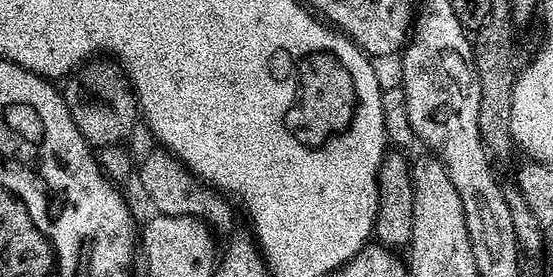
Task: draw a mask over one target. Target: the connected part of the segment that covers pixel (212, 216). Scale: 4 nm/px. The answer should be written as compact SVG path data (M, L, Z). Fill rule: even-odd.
M165 151L150 153L148 159L144 159L137 166L136 181L142 184L147 199L158 208L155 210L159 214L168 217L199 217L209 225L211 233L222 243L230 241L235 235L235 206L223 194L195 177L174 154Z

